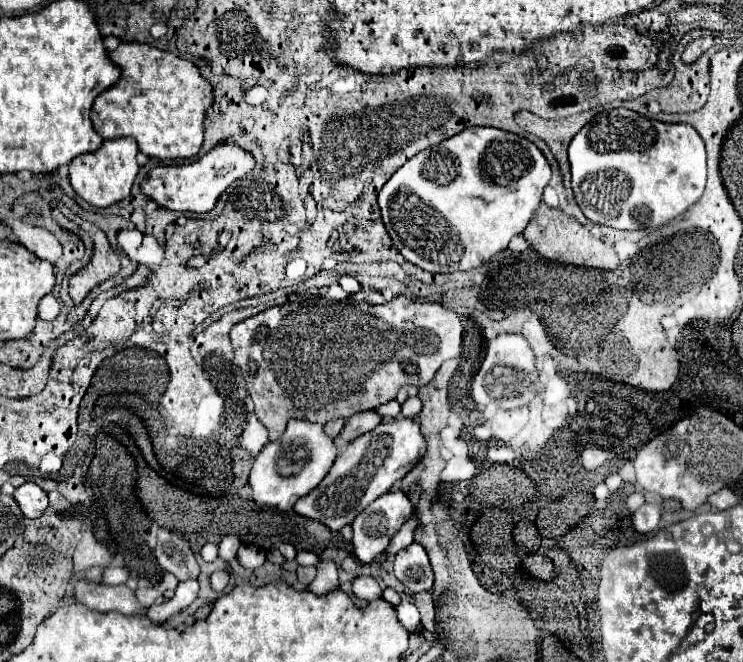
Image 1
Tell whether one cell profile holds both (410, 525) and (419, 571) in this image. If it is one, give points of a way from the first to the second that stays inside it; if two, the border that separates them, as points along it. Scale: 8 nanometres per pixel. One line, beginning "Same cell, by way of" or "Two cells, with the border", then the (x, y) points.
Two cells, with the border (392, 557), (395, 556), (398, 552), (400, 552), (400, 550), (407, 548), (410, 544), (412, 544), (412, 542), (415, 541)

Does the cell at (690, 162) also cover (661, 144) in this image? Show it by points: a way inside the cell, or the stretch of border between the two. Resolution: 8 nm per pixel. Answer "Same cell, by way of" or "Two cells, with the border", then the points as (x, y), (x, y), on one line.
Same cell, by way of (674, 152)

